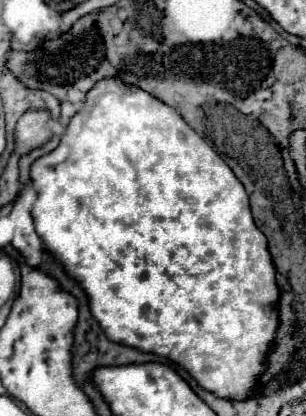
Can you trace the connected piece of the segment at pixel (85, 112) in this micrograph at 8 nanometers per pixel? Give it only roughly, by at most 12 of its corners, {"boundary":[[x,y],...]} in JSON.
{"boundary":[[100,80],[36,232],[110,340],[246,400],[280,286],[232,168]]}

